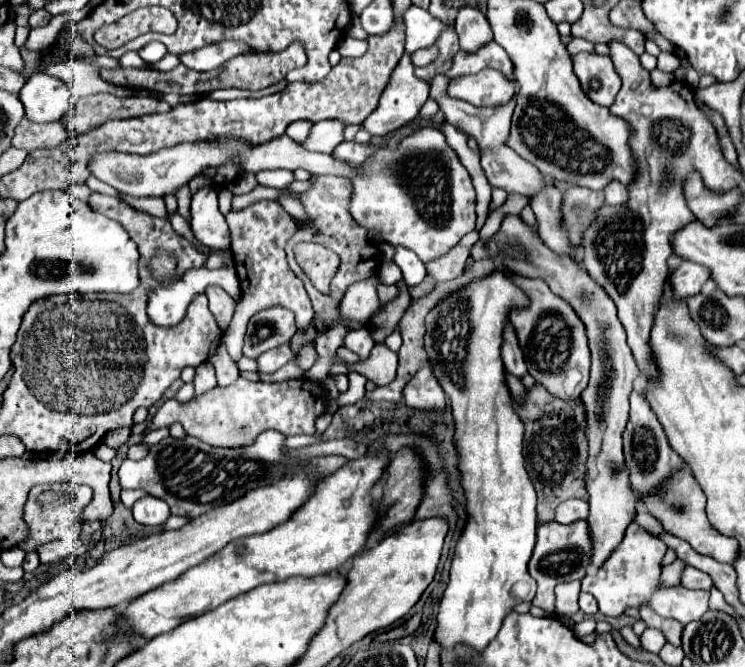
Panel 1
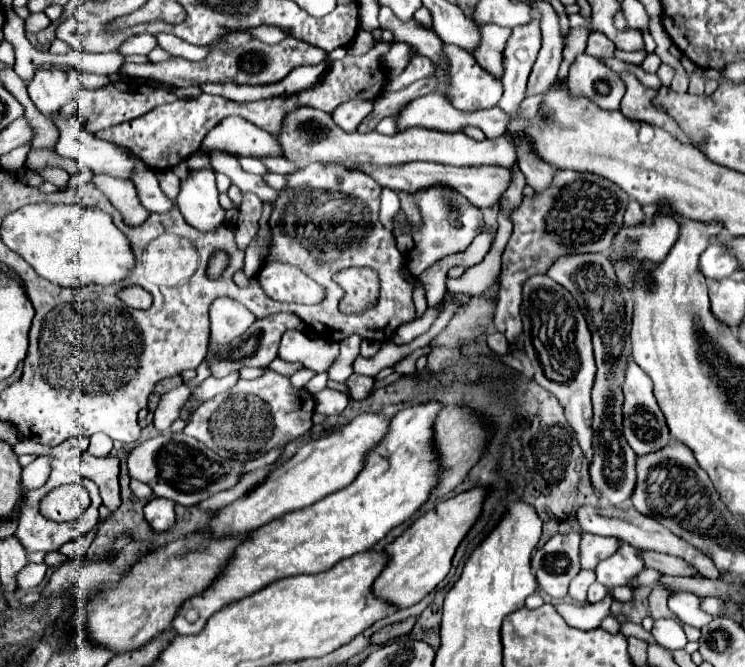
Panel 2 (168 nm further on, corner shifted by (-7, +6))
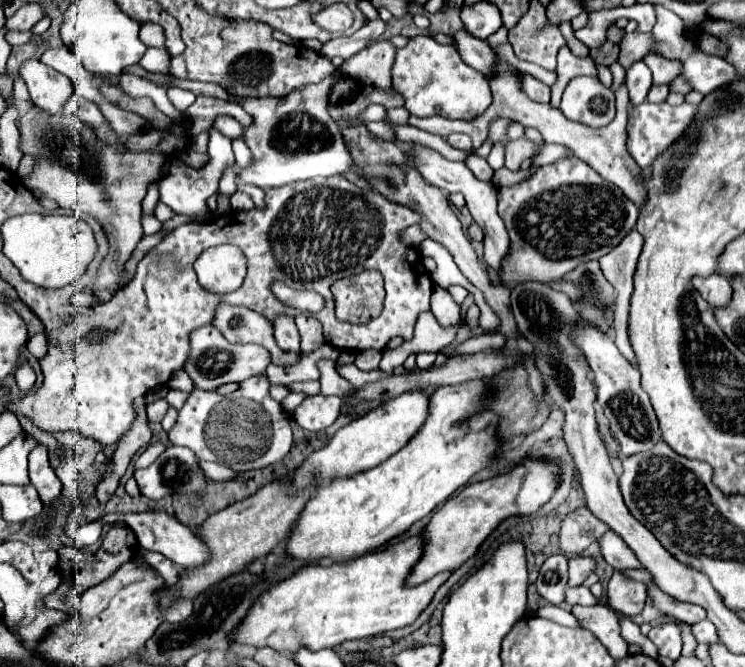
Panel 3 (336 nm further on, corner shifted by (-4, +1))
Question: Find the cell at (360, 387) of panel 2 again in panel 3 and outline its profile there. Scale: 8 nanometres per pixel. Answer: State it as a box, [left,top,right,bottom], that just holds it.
[319,361,355,399]

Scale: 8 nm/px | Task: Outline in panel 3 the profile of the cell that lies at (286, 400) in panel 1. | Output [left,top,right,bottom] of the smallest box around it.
[167,375,293,471]

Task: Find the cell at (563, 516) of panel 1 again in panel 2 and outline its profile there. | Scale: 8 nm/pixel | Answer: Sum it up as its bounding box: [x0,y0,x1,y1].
[576,506,720,580]

